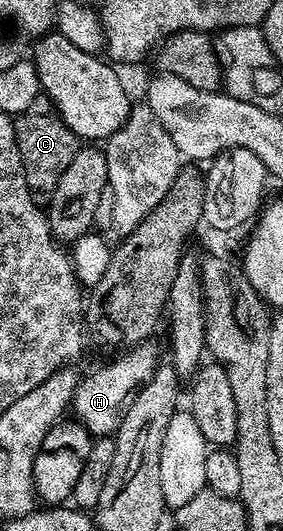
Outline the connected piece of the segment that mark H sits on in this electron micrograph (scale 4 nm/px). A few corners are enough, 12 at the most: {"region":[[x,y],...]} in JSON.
{"region":[[154,340],[78,382],[70,408],[111,437],[161,363]]}

